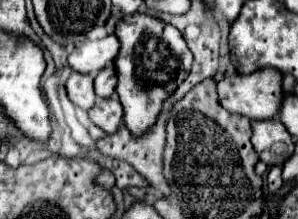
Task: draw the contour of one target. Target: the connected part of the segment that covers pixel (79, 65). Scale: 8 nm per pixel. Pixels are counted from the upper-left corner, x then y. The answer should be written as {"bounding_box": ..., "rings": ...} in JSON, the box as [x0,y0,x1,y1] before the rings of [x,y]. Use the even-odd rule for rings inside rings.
{"bounding_box":[68,34,120,76],"rings":[[[116,34],[106,36],[102,40],[90,40],[72,50],[72,54],[68,56],[68,64],[76,72],[94,76],[118,56],[118,50],[120,50],[120,40]]]}

